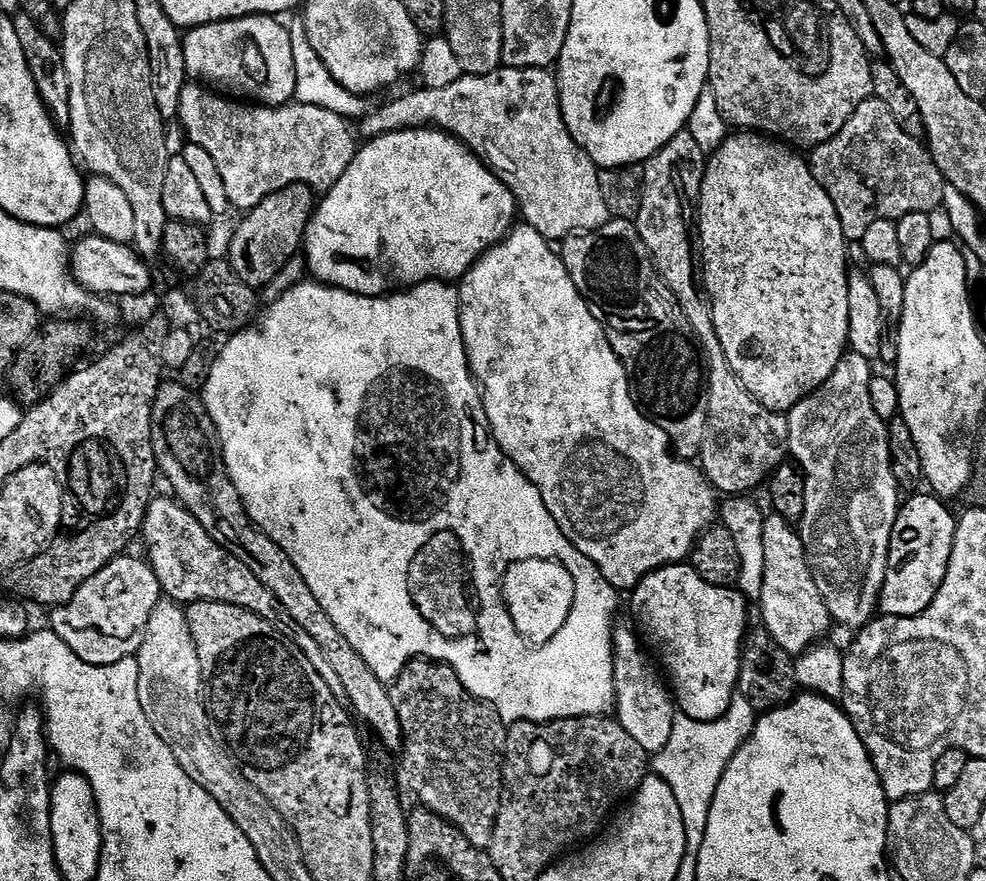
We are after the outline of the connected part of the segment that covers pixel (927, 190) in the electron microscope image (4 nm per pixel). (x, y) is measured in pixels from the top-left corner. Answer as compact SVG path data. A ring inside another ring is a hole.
M875 98L862 102L862 106L850 114L850 122L846 122L830 142L811 149L810 167L822 190L830 194L830 202L834 202L834 210L838 210L838 222L842 222L848 242L859 242L866 234L866 226L874 222L898 221L906 214L929 213L944 203L946 181L927 147L896 121L886 102Z

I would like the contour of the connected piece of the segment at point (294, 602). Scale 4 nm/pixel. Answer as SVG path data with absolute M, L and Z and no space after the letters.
M179 379L170 380L161 383L154 398L152 445L159 475L168 479L173 492L171 495L183 504L191 516L198 518L202 530L206 530L206 534L210 534L222 550L234 554L242 566L247 566L250 574L254 574L254 578L258 578L258 582L262 582L262 586L266 586L266 590L282 602L282 610L286 610L286 614L290 614L290 618L294 618L294 622L298 622L298 626L302 626L314 642L318 642L322 655L329 660L331 668L342 681L351 711L358 720L360 715L359 723L376 734L386 751L399 753L404 747L404 735L389 685L380 680L370 666L366 666L362 654L350 646L346 634L330 622L330 614L322 610L318 598L314 598L310 586L306 586L306 578L298 574L298 566L294 566L290 553L282 550L282 546L278 546L278 542L274 542L274 538L270 538L270 534L266 534L250 518L244 499L238 494L228 473L220 435L206 410L201 393L182 386Z

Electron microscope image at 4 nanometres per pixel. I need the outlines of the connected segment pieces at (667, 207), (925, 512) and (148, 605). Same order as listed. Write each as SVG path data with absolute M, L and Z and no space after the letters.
M687 130L680 132L662 150L658 150L646 161L642 168L643 192L641 194L641 212L635 218L635 226L640 231L642 242L652 255L654 266L666 286L678 298L682 306L682 314L690 322L696 335L696 343L700 345L702 359L708 381L708 413L706 414L706 434L702 438L702 450L698 457L699 467L709 484L717 493L725 497L752 494L756 487L763 485L771 477L779 464L789 459L788 451L788 418L783 412L772 412L762 406L742 386L738 374L730 370L730 362L726 362L726 350L722 350L722 342L718 342L718 330L714 330L712 306L704 291L702 283L702 257L698 251L698 201L700 187L704 181L706 154L694 142Z
M935 494L912 496L903 501L896 516L894 530L890 538L888 565L884 575L884 585L880 591L879 611L885 616L917 616L934 602L938 590L944 585L946 570L950 566L950 554L954 546L957 517L947 508L945 501Z
M121 554L115 560L110 561L98 574L94 574L94 578L90 578L82 585L74 594L74 598L69 604L62 604L59 608L51 609L50 616L52 616L52 624L50 624L51 631L58 634L58 638L62 638L62 642L66 642L66 646L70 646L70 650L74 650L74 654L78 654L78 658L87 664L113 664L114 662L122 662L122 658L130 658L135 656L136 651L142 646L144 635L146 634L146 622L150 622L150 614L154 612L157 604L161 603L162 593L160 590L160 583L154 574L151 564L145 562L143 559L135 560L132 554Z

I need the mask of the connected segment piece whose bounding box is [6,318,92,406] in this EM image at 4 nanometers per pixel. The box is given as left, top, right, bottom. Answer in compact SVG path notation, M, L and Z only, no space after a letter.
M52 318L41 323L40 328L26 342L26 346L14 358L12 367L6 373L8 384L12 387L11 395L21 405L31 406L45 400L58 385L69 375L70 367L79 358L84 347L92 340L92 328L84 318Z

